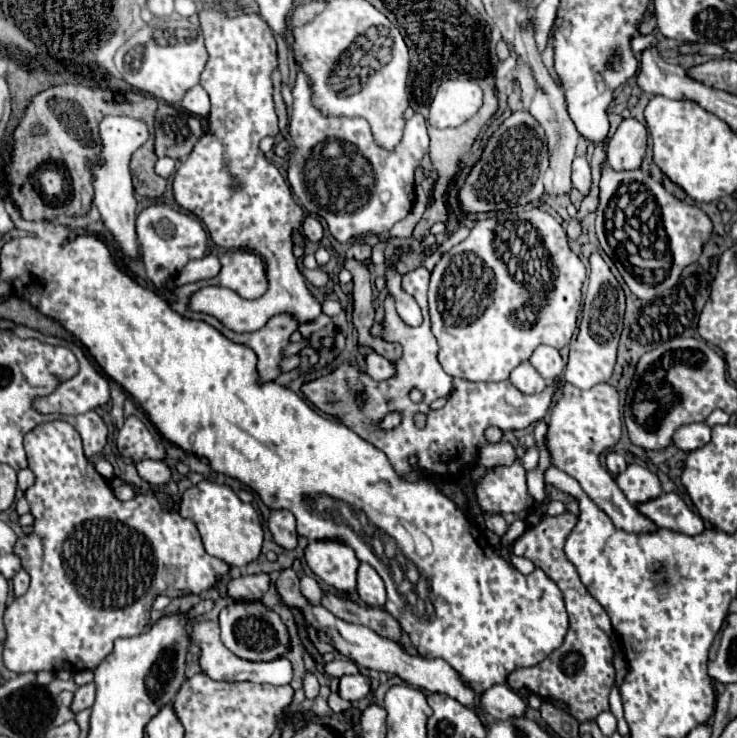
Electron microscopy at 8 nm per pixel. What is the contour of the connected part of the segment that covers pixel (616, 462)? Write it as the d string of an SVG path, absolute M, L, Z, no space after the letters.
M609 452L607 454L607 470L615 476L615 474L619 474L619 472L623 472L627 468L627 462L625 462L625 458L621 456L621 454L617 454L617 452Z

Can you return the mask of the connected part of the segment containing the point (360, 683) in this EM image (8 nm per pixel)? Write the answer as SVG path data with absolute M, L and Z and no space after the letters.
M353 674L353 676L341 676L339 678L339 696L343 700L355 702L365 698L371 692L371 682L367 676Z

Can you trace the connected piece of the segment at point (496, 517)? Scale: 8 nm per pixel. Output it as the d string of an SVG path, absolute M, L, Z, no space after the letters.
M491 514L491 516L487 518L487 528L493 530L497 536L503 536L503 534L507 532L509 524L507 524L507 520L505 520L501 514Z

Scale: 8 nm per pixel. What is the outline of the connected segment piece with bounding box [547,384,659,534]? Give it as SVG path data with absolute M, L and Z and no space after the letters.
M571 384L563 386L559 402L553 406L553 416L549 422L549 434L547 434L547 448L551 452L553 464L573 476L585 494L611 518L611 522L633 534L645 534L655 532L659 526L651 522L649 518L643 518L639 514L637 506L633 506L625 494L615 484L613 476L601 468L599 454L613 448L617 440L621 438L621 410L619 410L619 394L609 384L597 384L591 390L579 390Z

